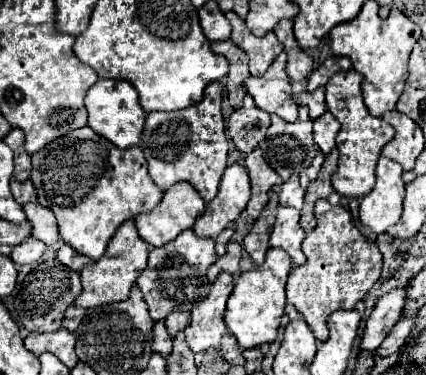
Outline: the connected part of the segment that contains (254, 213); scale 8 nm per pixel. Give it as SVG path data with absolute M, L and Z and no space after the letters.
M255 148L247 160L245 160L249 178L251 178L251 200L247 204L247 214L251 218L259 218L263 206L267 204L267 192L273 186L279 186L283 180L279 178L279 174L265 162L265 158L261 156L261 150Z

